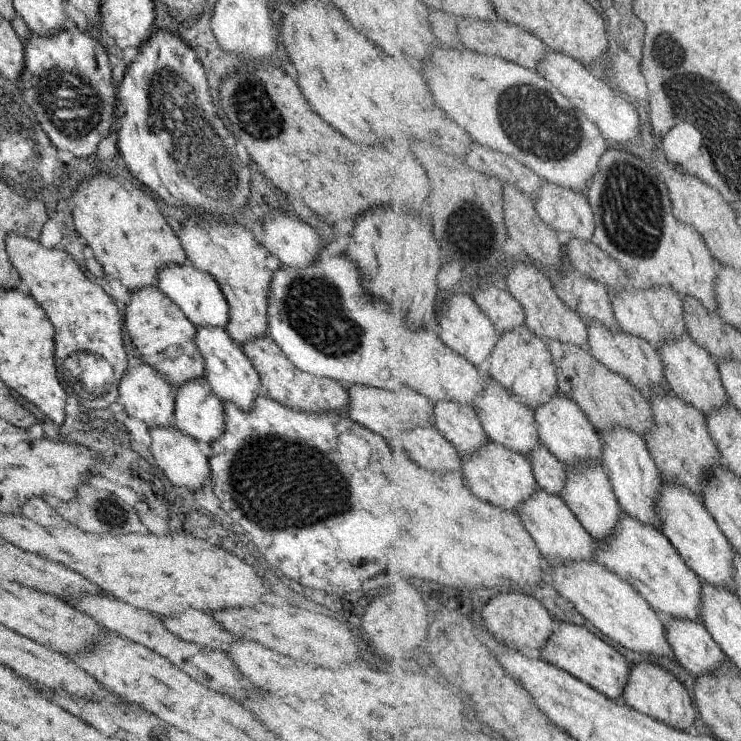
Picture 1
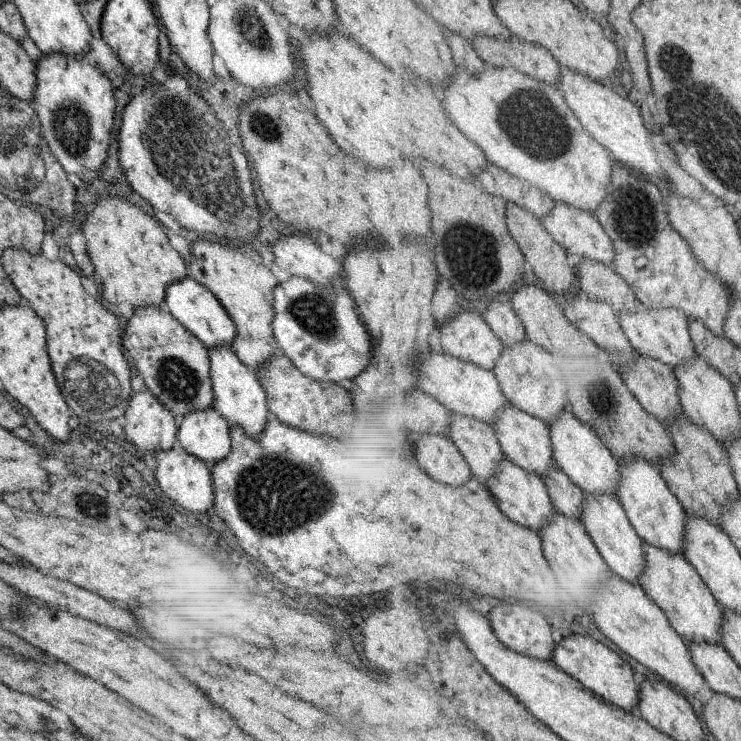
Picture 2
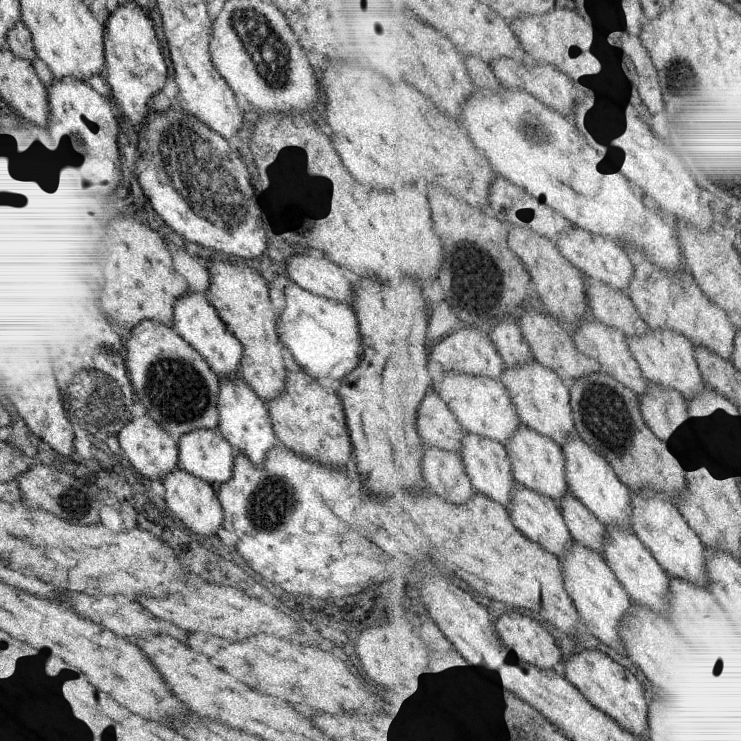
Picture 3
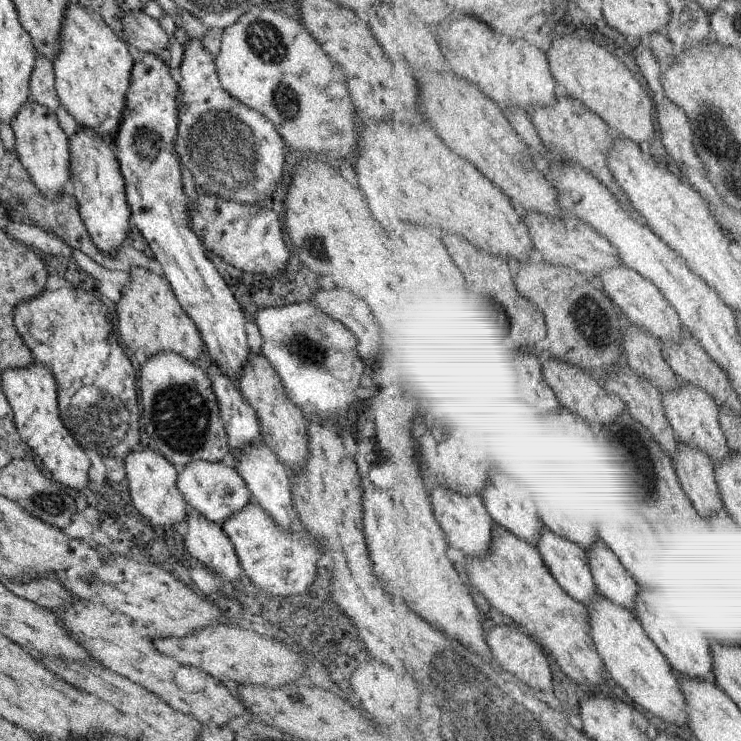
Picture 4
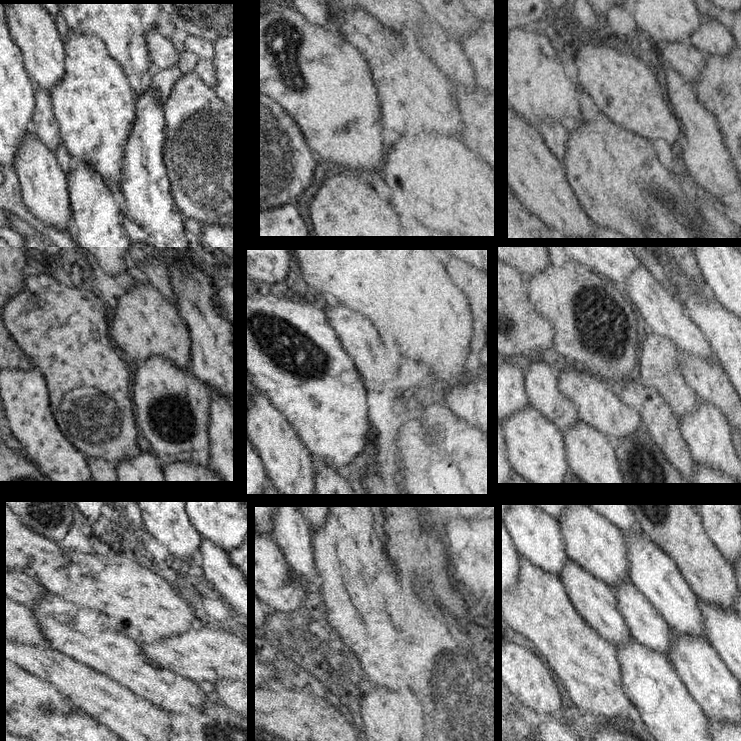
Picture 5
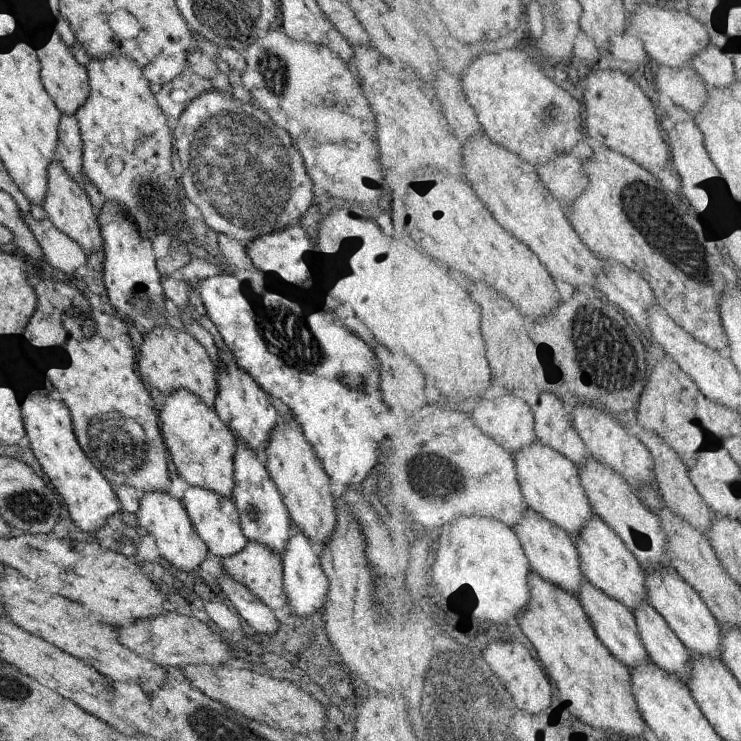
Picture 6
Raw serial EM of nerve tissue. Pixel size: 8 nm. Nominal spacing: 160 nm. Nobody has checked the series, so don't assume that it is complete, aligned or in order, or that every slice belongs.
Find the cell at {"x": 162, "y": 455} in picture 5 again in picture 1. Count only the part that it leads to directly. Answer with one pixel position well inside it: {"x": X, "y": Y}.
{"x": 164, "y": 338}

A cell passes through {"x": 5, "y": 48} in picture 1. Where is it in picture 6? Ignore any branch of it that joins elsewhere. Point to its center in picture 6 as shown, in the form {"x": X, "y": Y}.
{"x": 66, "y": 205}

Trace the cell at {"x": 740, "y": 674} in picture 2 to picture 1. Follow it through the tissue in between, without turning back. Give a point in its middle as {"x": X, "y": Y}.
{"x": 695, "y": 649}

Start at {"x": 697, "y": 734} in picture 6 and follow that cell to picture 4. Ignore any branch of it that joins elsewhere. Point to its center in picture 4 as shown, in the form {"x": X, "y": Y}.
{"x": 635, "y": 662}

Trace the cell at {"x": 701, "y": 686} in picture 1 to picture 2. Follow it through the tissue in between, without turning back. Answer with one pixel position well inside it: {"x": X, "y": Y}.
{"x": 737, "y": 728}

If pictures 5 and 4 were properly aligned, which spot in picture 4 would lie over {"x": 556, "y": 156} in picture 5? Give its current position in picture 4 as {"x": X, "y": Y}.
{"x": 542, "y": 166}

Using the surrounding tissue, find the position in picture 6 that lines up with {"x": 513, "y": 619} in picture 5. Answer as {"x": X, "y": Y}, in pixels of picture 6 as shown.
{"x": 506, "y": 608}

